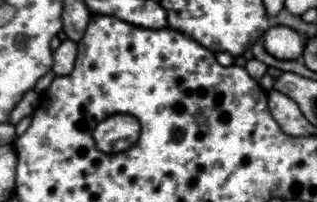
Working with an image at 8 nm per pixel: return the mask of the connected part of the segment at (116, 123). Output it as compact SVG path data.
M112 115L94 129L96 147L104 153L130 149L140 137L140 123L132 115Z

